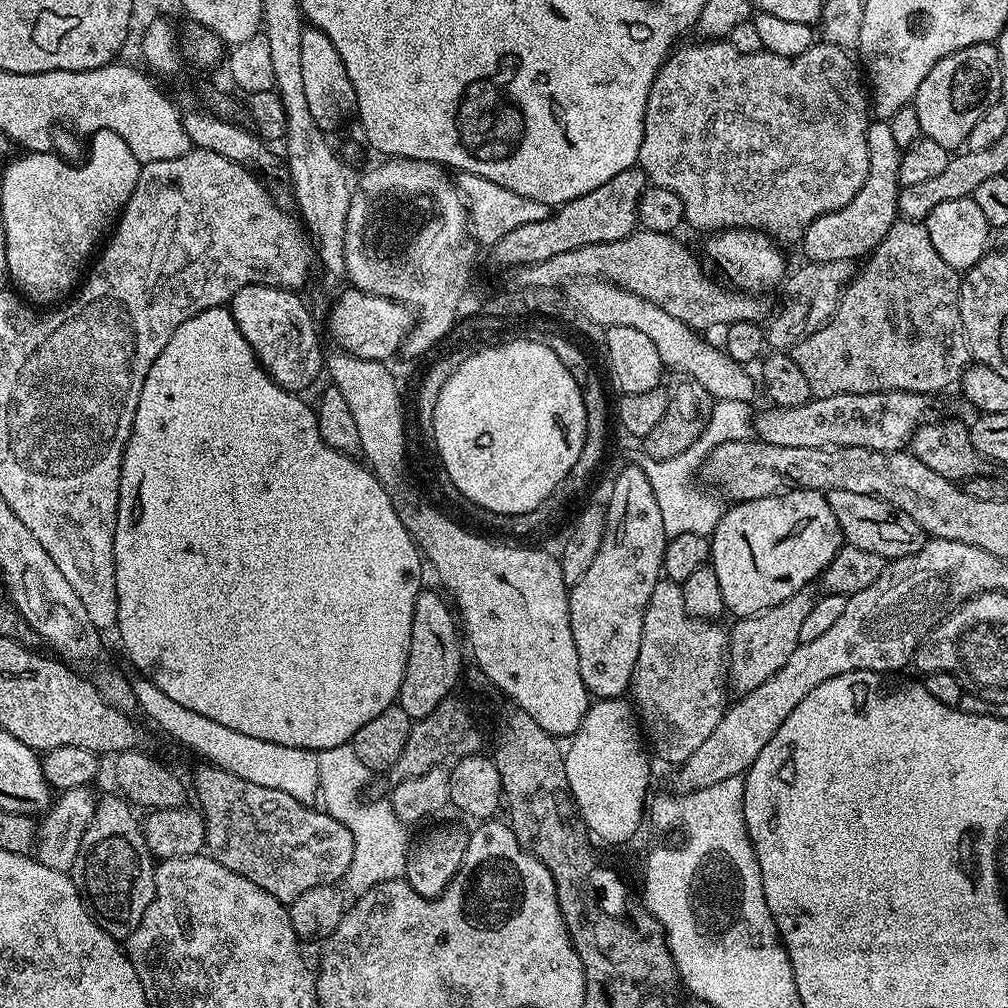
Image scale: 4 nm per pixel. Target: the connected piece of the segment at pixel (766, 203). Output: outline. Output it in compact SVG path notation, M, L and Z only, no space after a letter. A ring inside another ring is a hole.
M727 42L700 43L704 44L681 43L656 73L646 102L639 167L643 168L644 175L655 187L674 190L674 194L678 194L678 199L682 201L684 224L687 227L697 228L698 231L704 232L703 234L751 230L762 232L765 236L780 242L792 239L795 241L804 235L806 226L810 226L814 218L846 206L850 198L854 198L854 194L862 190L862 182L866 182L866 174L870 170L870 158L866 150L866 134L870 123L870 96L866 91L861 69L855 59L852 61L848 57L851 56L849 49L823 42L812 44L810 50L806 50L806 54L797 56L783 56L766 51L742 54Z

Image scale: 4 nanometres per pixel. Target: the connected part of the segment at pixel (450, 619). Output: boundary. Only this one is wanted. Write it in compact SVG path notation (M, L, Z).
M422 590L418 598L414 598L414 622L410 626L410 650L406 658L406 670L398 697L400 708L406 710L406 714L413 722L434 714L436 707L455 693L452 691L455 690L460 676L462 680L462 669L465 667L462 632L458 627L457 617L449 601L443 595L441 596L436 592Z

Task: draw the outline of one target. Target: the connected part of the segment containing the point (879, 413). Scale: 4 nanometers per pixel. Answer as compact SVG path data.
M871 392L813 398L797 408L768 406L765 412L755 413L754 432L770 446L862 446L866 450L898 452L911 445L912 437L921 427L924 411L928 408L924 400L927 399L918 392Z

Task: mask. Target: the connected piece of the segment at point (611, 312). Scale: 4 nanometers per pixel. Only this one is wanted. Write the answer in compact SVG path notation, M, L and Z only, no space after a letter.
M581 280L571 285L572 300L577 304L579 315L590 318L601 328L610 326L631 326L633 330L639 330L646 334L650 342L658 350L658 358L662 358L665 369L669 373L680 372L681 377L698 382L712 395L713 401L725 400L726 402L746 402L751 405L758 392L758 384L748 377L749 369L734 362L723 347L707 344L697 329L678 322L666 310L660 306L654 306L654 302L646 302L646 298L638 298L638 294L630 294L624 288L616 284L609 284L607 280Z

